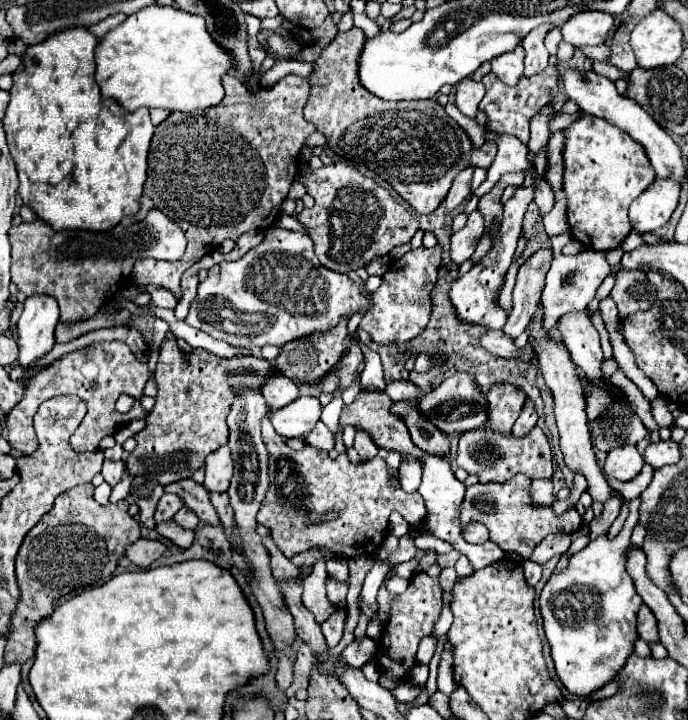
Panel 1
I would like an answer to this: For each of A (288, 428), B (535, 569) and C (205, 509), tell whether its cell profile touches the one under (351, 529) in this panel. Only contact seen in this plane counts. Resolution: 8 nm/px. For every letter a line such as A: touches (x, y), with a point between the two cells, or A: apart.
A: touches (274, 427)
B: apart
C: apart

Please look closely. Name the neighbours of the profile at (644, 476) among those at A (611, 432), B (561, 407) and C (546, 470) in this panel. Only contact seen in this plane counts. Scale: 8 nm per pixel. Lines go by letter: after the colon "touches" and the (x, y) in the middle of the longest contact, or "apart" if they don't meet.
A: apart
B: touches (608, 483)
C: apart

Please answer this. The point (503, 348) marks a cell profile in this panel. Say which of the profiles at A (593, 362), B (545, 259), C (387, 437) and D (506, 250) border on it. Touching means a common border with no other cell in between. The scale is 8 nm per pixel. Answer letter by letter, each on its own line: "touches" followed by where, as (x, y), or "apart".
A: apart
B: touches (507, 334)
C: apart
D: touches (494, 329)

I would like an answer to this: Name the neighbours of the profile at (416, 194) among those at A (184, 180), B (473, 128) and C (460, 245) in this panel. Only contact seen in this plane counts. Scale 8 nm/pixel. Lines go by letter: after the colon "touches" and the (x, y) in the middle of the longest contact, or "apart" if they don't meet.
A: touches (306, 103)
B: touches (470, 139)
C: apart

